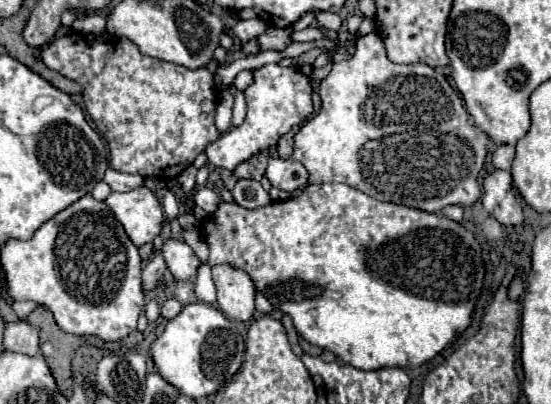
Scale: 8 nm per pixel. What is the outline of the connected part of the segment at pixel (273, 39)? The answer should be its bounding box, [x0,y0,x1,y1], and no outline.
[258,26,292,50]

